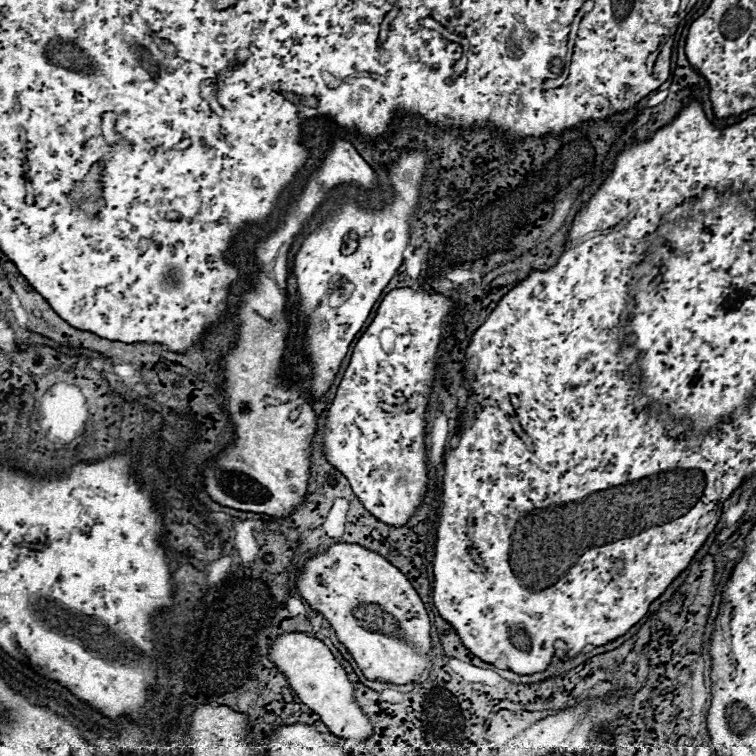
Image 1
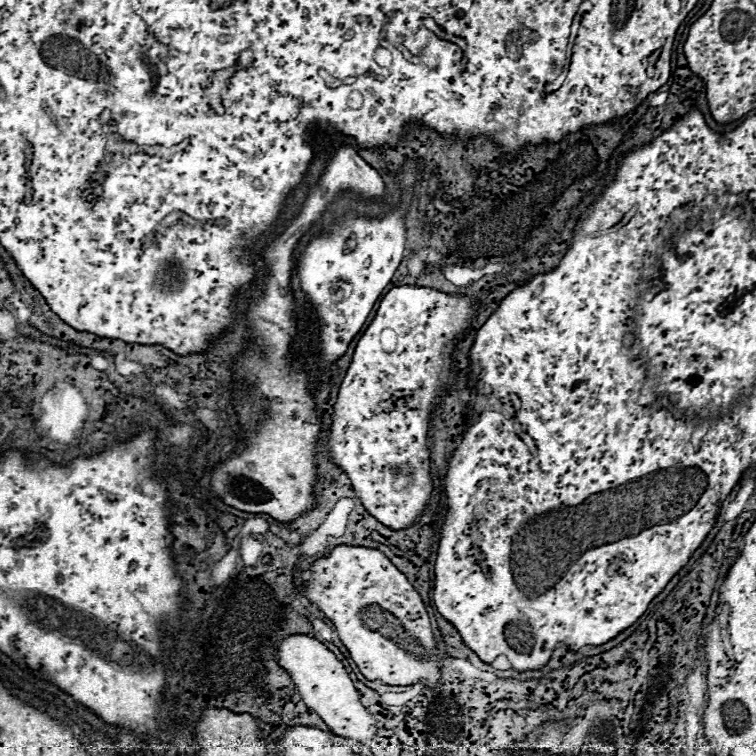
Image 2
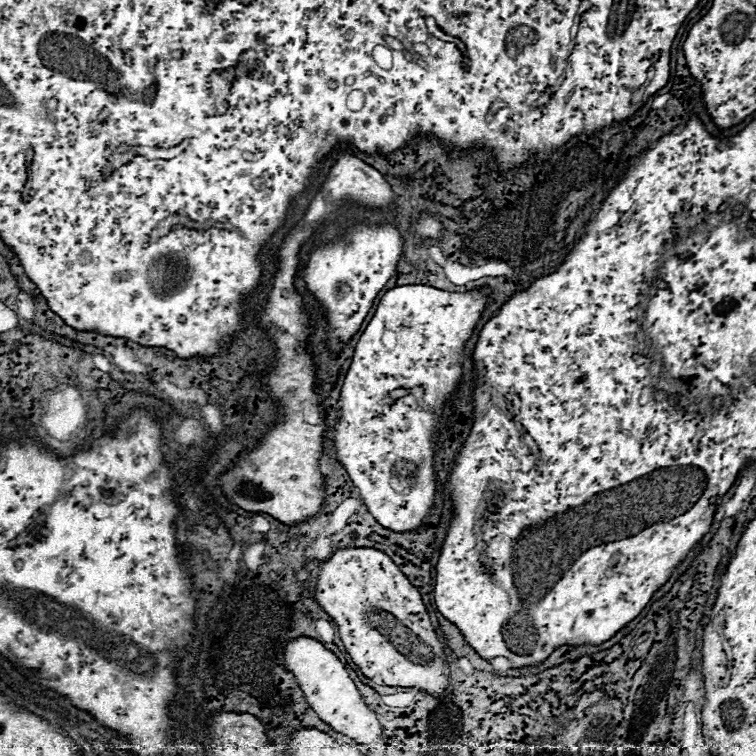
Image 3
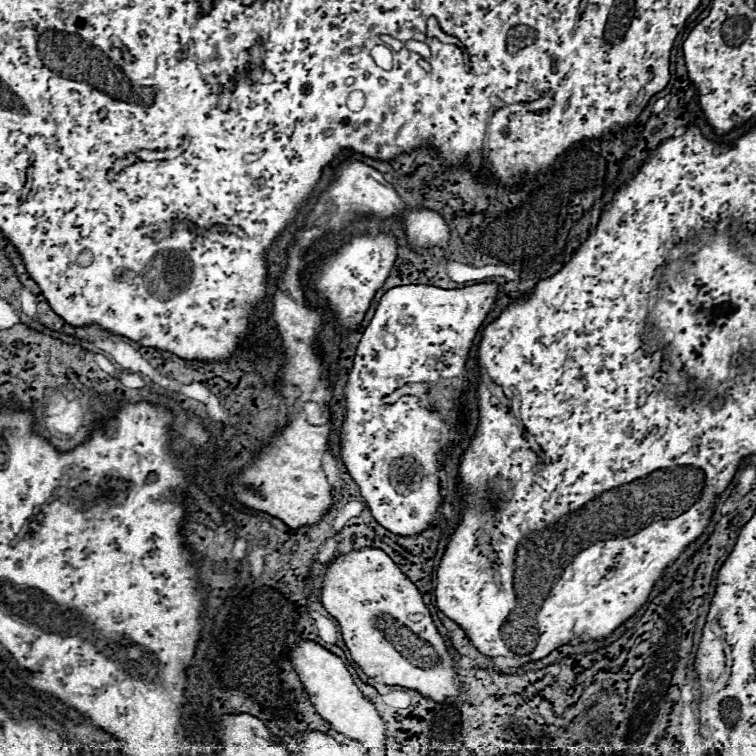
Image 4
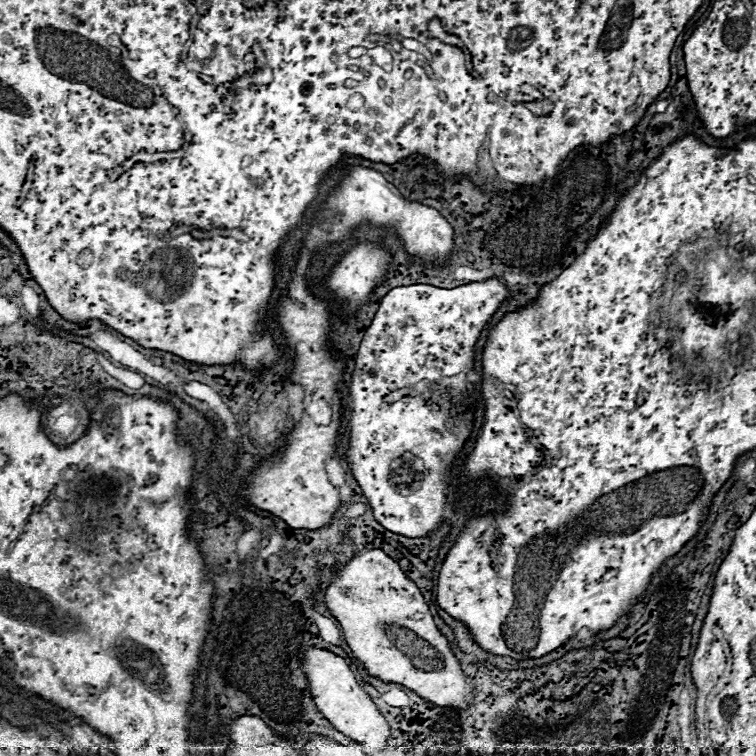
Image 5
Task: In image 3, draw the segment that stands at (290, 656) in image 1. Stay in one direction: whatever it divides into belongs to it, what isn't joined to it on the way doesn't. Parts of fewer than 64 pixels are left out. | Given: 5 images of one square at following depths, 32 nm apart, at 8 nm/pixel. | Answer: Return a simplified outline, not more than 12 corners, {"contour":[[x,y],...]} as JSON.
{"contour":[[312,638],[284,646],[306,702],[370,746],[382,724],[344,664]]}

